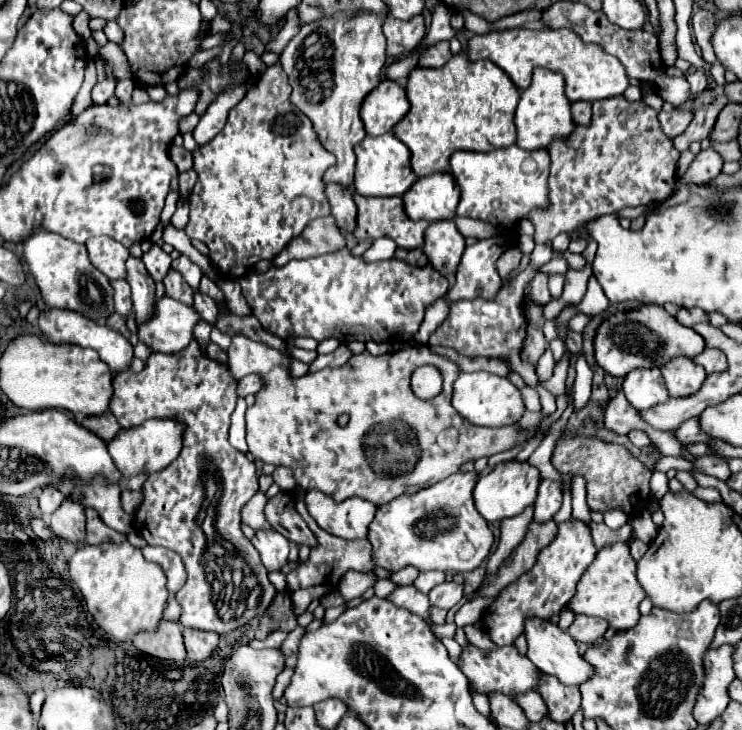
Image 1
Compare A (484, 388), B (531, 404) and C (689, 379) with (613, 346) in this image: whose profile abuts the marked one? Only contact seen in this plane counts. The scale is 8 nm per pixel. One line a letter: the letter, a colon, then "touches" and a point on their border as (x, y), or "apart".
A: apart
B: apart
C: touches (675, 358)

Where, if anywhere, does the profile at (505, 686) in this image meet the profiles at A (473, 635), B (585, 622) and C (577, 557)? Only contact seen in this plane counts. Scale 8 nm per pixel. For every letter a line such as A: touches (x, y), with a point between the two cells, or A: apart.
A: touches (481, 648)
B: apart
C: touches (505, 645)

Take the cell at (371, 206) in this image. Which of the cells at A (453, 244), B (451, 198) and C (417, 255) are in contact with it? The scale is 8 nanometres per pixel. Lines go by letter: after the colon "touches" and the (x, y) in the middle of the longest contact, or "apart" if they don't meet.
A: touches (424, 234)
B: touches (408, 215)
C: touches (409, 249)

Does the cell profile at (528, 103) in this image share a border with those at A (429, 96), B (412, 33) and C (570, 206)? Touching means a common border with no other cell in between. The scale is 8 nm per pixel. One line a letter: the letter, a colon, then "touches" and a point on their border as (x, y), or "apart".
A: touches (514, 116)
B: apart
C: touches (562, 139)

